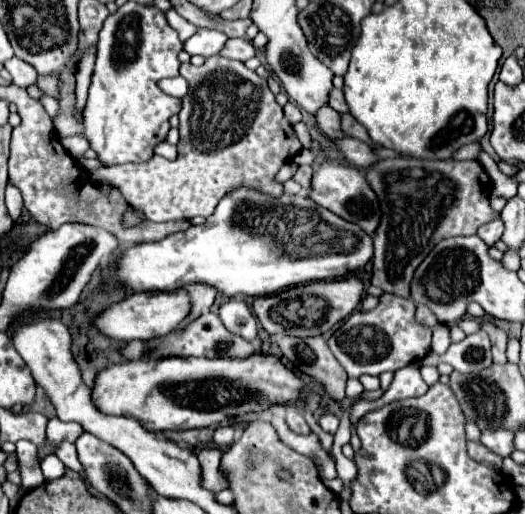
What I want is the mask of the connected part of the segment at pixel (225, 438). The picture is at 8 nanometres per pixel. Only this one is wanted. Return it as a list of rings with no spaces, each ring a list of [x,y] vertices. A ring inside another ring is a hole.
[[[220,425],[214,429],[214,443],[220,447],[226,447],[234,441],[234,429],[230,425]]]

